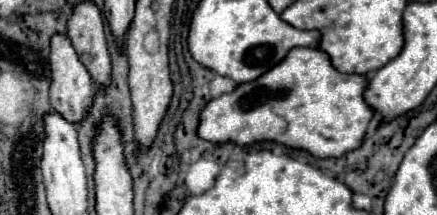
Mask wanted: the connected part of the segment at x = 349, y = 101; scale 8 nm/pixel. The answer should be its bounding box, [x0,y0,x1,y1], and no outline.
[196,48,374,158]

